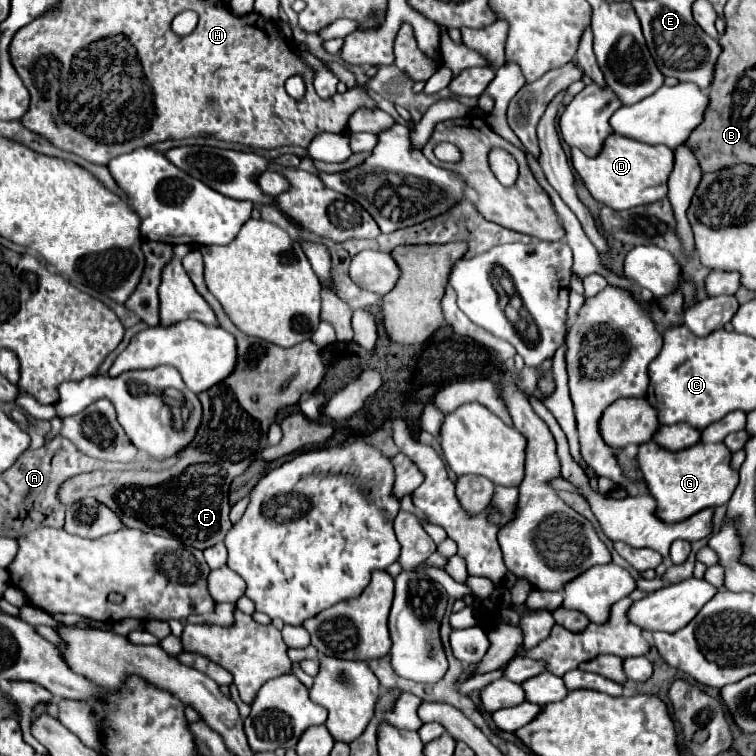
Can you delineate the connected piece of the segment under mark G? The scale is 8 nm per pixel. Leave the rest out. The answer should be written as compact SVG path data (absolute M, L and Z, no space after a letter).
M649 440L639 446L637 464L649 486L649 494L657 500L657 516L665 522L679 522L703 508L727 504L737 486L737 470L731 468L731 452L723 442L699 442L673 452Z

